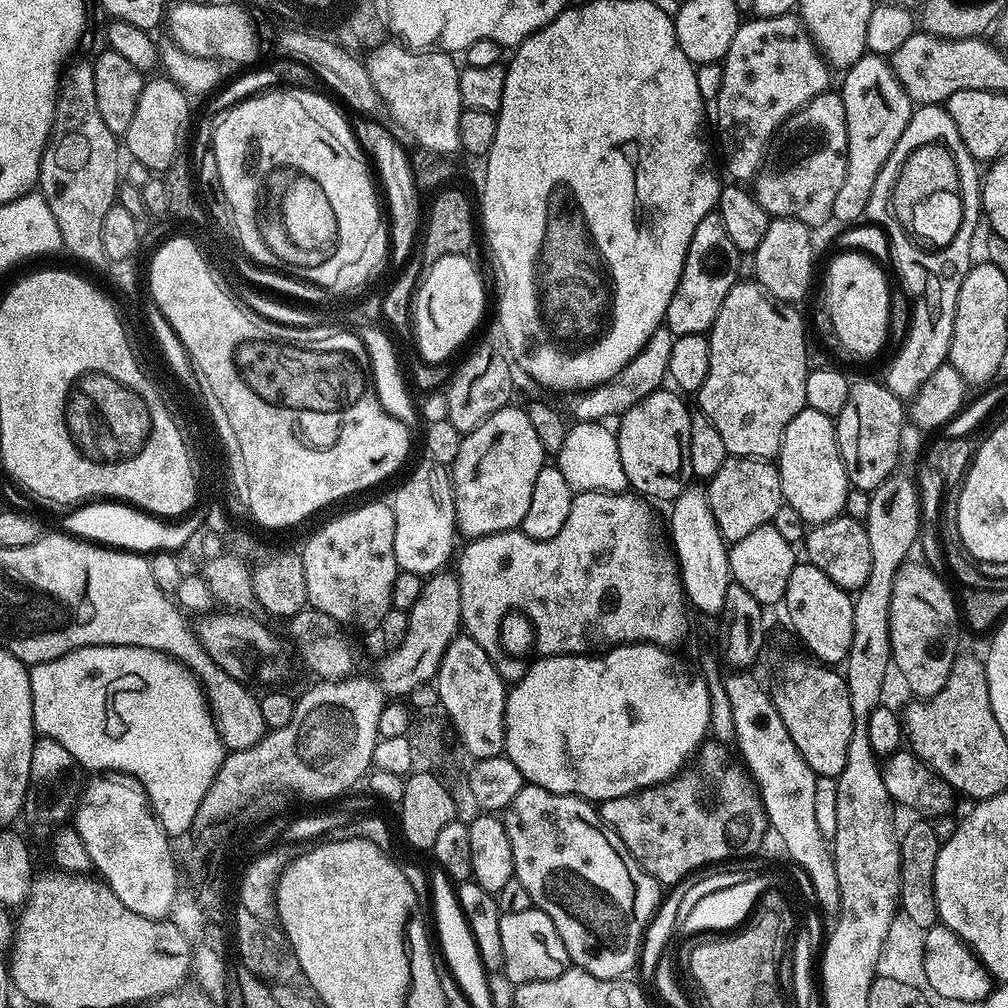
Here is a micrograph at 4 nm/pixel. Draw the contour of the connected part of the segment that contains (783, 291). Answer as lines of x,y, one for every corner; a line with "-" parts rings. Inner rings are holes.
785,216
769,219
768,229
754,253
755,279
761,288
777,302
795,305
812,284
812,236
808,225

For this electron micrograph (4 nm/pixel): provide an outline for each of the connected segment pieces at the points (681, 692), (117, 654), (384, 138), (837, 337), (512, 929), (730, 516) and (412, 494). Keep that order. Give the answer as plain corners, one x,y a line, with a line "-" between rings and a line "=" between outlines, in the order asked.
621,644
607,649
603,654
545,656
537,659
537,664
529,663
524,676
508,688
508,701
504,711
504,752
510,758
510,762
518,766
527,783
536,784
542,790
550,790
555,796
579,796
580,799
589,802
622,798
632,792
654,788
673,779
697,755
698,749
705,743
709,735
710,718
710,694
707,692
707,682
695,667
692,669
686,661
679,660
676,654
675,651
659,648
656,644
=
89,644
87,648
79,648
73,652
62,654
62,658
54,658
50,662
31,665
29,682
30,694
33,696
33,726
41,737
66,746
66,750
70,750
70,754
81,769
87,770
89,773
92,771
92,774
123,774
125,777
137,780
148,796
148,803
151,804
152,811
156,813
156,819
159,820
169,837
176,838
183,832
191,833
192,823
198,814
198,806
206,801
206,790
212,788
214,774
218,774
218,770
222,766
226,749
220,741
216,723
212,718
207,701
204,699
204,691
196,677
184,665
172,659
165,652
155,652
149,648
=
360,118
360,121
355,121
354,131
360,148
378,177
378,184
386,201
386,220
390,225
390,260
400,266
413,255
412,243
415,240
417,243
418,233
422,228
421,193
414,182
409,149
406,150
400,145
399,138
383,124
384,122
380,118
=
844,250
828,264
828,273
824,276
824,297
822,303
829,311
834,326
833,337
835,342
841,344
848,352
856,356
876,356
883,350
884,344
889,343
888,338
888,309
890,295
888,296
888,280
879,263
871,256
859,250
=
534,906
530,910
522,910
519,914
503,914
500,917
500,926
504,963
502,971
514,986
558,978
570,967
566,946
558,930
554,930
554,922
550,922
542,909
=
729,456
722,470
707,481
706,491
710,514
718,524
725,542
741,540
746,534
771,524
774,514
784,505
780,469
772,460
755,460
749,456
=
425,459
408,476
408,481
390,497
394,510
394,558
402,572
413,572
427,578
439,572
452,556
458,537
456,522
456,492
452,488
452,473
447,467

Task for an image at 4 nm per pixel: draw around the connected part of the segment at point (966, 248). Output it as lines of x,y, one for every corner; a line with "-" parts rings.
922,104
912,109
910,122
906,122
906,130
902,130
902,138
898,138
898,146
886,158
878,178
874,182
875,192
880,192
880,196
889,199
892,188
899,177
901,165
904,165
912,151
918,150
919,147
927,144
940,144
953,155
954,162
957,164
958,182
960,183
960,198
963,212
961,214
961,225
958,226
958,232
948,245
929,250
919,246
911,237
905,233
900,236
900,231
904,228
898,221
894,224
887,224
883,227
885,236
888,240
896,240
896,259
890,262
891,267
900,275
900,280
904,283
903,291
910,301
910,319
908,322
908,336
904,339
903,344
895,349
896,357
888,364
888,373
882,376
883,383
888,385
888,389
902,401
908,402
915,397
922,382
934,374
934,370
941,368
946,363
950,342
952,341
952,331
954,330
954,310
958,306
958,290
962,286
962,278
972,269
974,257
972,257
972,235
976,232
980,220
982,224
982,172
978,167
978,161
966,150
962,138
958,138
958,126
954,126
954,118
950,118
947,107
939,104

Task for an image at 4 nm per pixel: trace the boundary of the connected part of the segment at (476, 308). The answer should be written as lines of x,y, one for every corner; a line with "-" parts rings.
467,255
438,258
438,262
427,265
419,281
414,297
414,330
419,359
430,365
443,365
472,336
472,331
484,316
484,280
476,264

